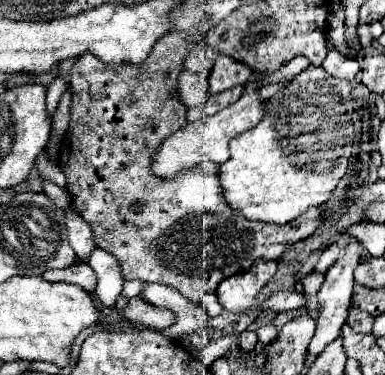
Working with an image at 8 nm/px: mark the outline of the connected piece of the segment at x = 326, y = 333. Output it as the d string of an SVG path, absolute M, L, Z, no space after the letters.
M344 232L344 236L348 238L348 246L344 248L342 256L326 270L324 282L322 282L318 294L316 294L318 296L318 304L320 304L320 310L318 310L318 328L316 328L314 336L312 336L312 346L308 348L310 354L314 354L314 356L318 356L326 348L326 344L330 344L338 336L342 324L346 322L348 306L350 306L350 300L352 300L354 270L356 270L360 258L362 258L362 252L364 252L364 244L356 236L352 236L350 232Z

